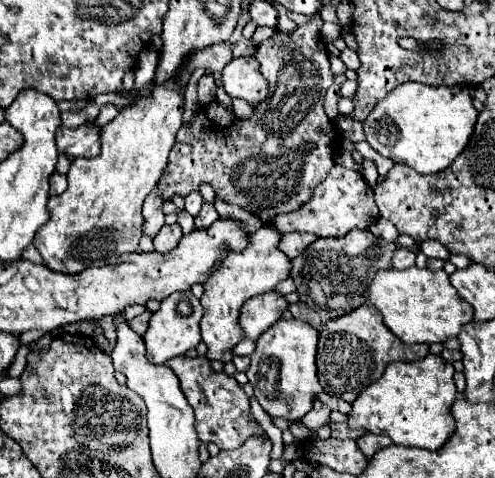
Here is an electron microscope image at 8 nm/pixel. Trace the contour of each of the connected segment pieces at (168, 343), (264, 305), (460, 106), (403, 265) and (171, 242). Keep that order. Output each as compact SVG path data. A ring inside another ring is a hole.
M172 293L170 297L162 299L160 301L160 309L152 315L152 319L148 323L148 331L144 335L148 361L152 361L152 363L166 363L172 357L184 355L188 349L198 347L198 343L202 341L202 337L200 337L200 317L202 317L202 305L200 305L200 301L194 295ZM180 301L190 301L192 313L188 317L178 313L178 303Z
M276 291L252 297L246 305L242 305L238 319L244 331L244 339L256 341L262 335L262 331L272 327L282 317L286 307L286 299Z
M402 83L366 117L364 135L370 147L382 157L430 175L446 169L466 147L476 123L476 115L478 111L472 107L468 87Z
M398 247L398 249L394 251L392 265L394 265L396 269L408 269L408 267L414 265L414 259L416 259L414 251L410 251L410 249L406 249L406 247Z
M178 223L164 225L160 229L160 233L154 237L154 247L160 253L168 253L168 251L174 251L174 247L178 247L180 239L182 239L182 229L180 229Z

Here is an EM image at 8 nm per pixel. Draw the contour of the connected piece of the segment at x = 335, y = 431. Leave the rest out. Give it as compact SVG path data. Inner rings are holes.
M332 423L332 437L338 437L338 439L358 439L364 431L354 431L350 429L346 423Z

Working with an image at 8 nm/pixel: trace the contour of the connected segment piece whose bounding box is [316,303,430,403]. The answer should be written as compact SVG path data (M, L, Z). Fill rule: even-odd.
M364 303L352 313L332 319L320 331L318 343L318 379L326 393L336 395L348 403L352 403L360 391L364 391L370 383L374 383L392 361L408 361L408 359L424 359L430 353L430 345L426 343L402 343L384 323L382 313L372 305Z

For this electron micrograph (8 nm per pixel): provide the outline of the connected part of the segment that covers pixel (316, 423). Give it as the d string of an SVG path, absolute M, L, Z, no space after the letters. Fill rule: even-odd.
M314 399L314 407L308 411L308 415L302 419L302 423L310 431L316 431L316 429L320 429L328 421L328 417L330 417L330 409L324 403L320 403L318 399Z

